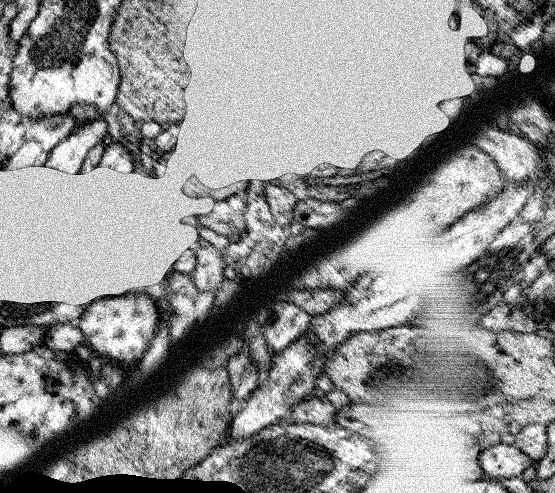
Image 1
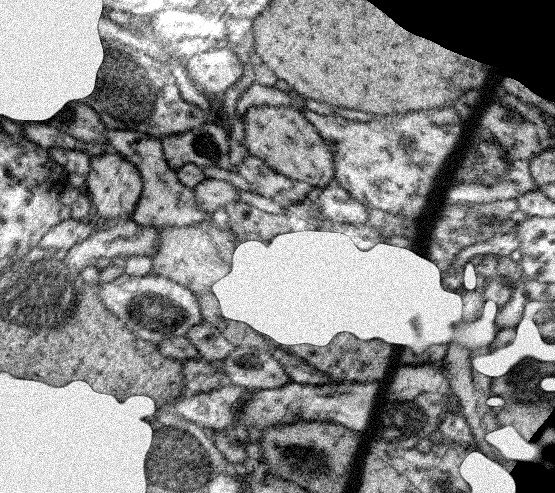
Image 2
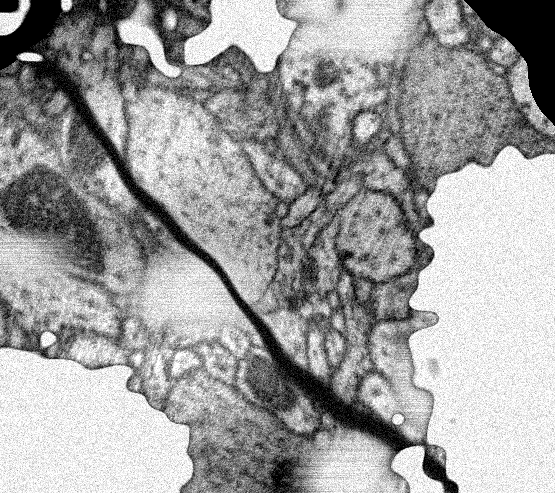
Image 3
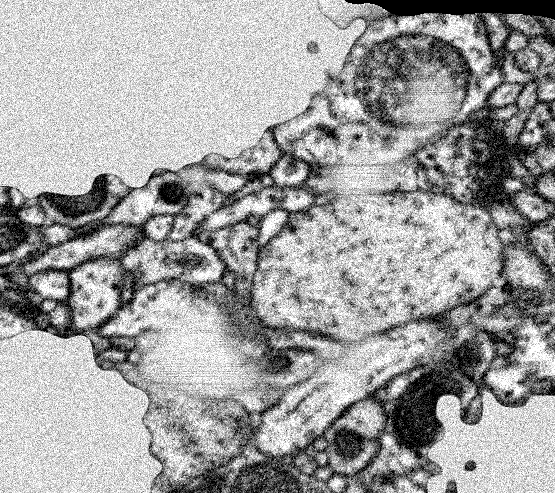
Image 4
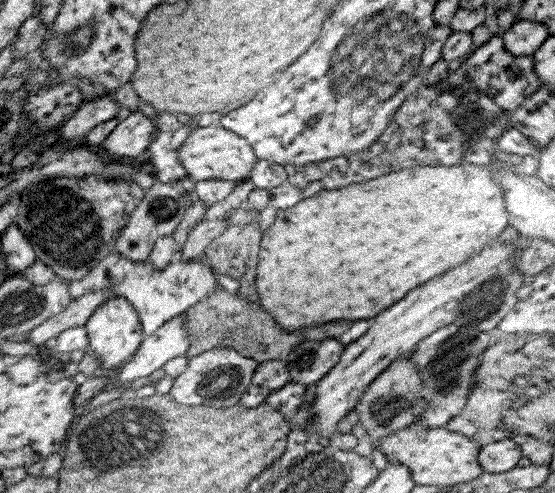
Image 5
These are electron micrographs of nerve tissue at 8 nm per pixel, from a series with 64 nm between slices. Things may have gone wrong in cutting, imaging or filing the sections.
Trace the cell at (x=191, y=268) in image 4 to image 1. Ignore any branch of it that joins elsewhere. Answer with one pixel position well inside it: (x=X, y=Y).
(x=182, y=302)

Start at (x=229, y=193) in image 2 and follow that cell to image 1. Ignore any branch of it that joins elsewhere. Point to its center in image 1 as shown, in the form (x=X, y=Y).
(x=211, y=271)

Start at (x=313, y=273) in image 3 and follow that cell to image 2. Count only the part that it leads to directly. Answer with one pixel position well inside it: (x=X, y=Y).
(x=265, y=181)

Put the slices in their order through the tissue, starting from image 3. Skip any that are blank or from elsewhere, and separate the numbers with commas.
3, 1, 2, 5, 4

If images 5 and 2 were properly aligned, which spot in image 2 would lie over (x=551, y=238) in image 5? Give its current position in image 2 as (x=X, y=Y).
(x=462, y=409)

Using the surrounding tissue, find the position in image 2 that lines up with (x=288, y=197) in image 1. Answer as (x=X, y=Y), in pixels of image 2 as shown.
(x=355, y=212)

